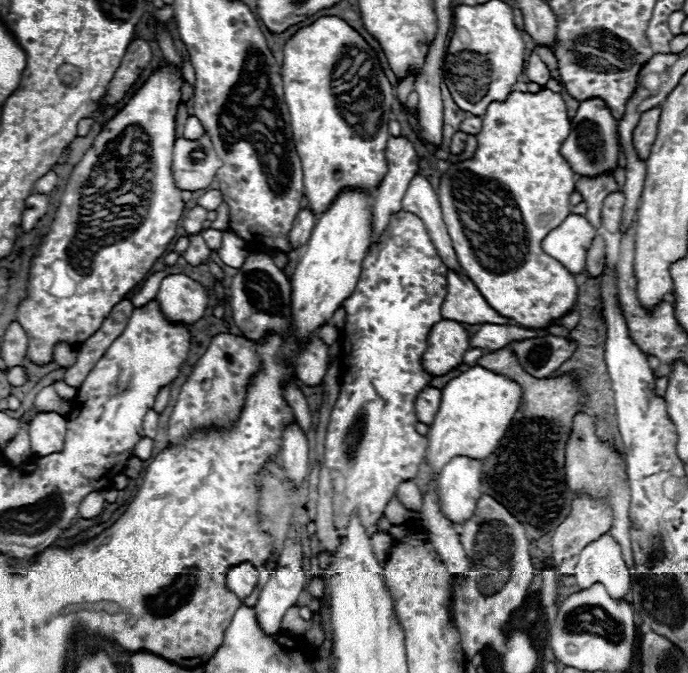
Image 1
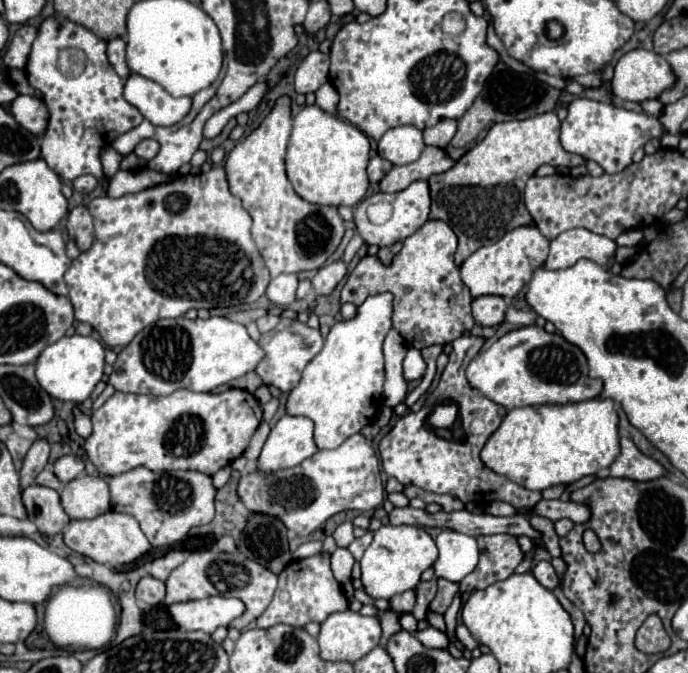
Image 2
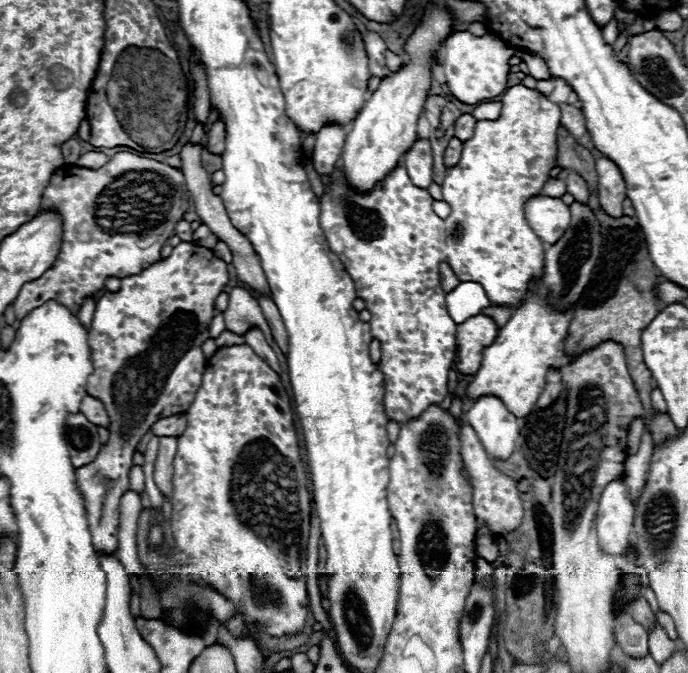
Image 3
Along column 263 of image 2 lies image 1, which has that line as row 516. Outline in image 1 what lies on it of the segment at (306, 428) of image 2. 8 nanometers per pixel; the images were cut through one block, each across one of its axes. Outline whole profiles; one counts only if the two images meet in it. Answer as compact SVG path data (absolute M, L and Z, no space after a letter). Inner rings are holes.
M454 456L440 472L438 492L442 510L452 522L466 522L482 496L482 460Z

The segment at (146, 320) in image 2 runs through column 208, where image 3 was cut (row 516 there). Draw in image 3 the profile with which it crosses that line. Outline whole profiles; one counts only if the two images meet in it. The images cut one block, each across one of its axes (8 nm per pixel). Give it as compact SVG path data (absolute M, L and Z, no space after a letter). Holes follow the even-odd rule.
M248 344L242 346L230 346L230 348L218 348L212 358L208 358L206 372L202 386L190 404L186 412L186 430L182 436L178 436L178 450L174 456L174 474L172 474L172 534L176 540L176 546L190 558L194 560L194 572L204 578L206 584L214 586L216 592L226 596L236 604L236 612L242 614L250 622L258 622L266 628L268 634L272 636L288 636L294 632L300 632L306 622L308 614L308 592L306 592L306 556L308 556L308 534L310 534L310 500L306 492L306 474L300 458L300 446L298 446L298 434L294 426L294 412L290 406L290 398L278 378L276 372L260 360L260 356L254 354L254 350Z

